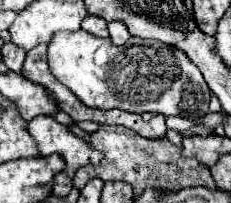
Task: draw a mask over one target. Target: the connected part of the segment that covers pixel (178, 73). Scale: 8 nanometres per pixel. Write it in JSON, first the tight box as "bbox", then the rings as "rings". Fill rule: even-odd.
{"bbox":[49,31,211,119],"rings":[[[85,31],[75,33],[55,33],[53,41],[49,43],[49,69],[51,73],[69,87],[75,97],[85,103],[87,107],[95,109],[121,109],[129,113],[159,113],[159,115],[179,115],[185,119],[199,119],[209,111],[209,97],[211,91],[205,85],[205,79],[197,65],[181,53],[181,49],[173,45],[165,45],[153,39],[137,39],[131,37],[125,47],[117,47],[109,41],[109,37],[93,37]]]}

